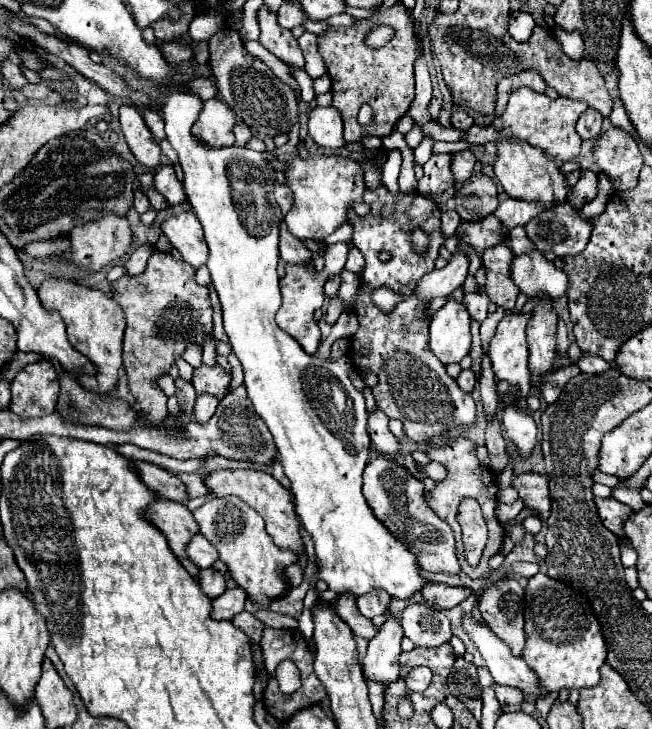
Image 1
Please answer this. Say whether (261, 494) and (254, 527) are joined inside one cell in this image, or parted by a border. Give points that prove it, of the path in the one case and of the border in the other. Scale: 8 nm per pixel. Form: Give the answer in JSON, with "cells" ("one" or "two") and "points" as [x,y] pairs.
{"cells":"two","points":[[220,498],[237,496],[248,504],[250,508],[256,510],[264,519],[266,530],[272,537],[274,544],[280,550],[287,550]]}

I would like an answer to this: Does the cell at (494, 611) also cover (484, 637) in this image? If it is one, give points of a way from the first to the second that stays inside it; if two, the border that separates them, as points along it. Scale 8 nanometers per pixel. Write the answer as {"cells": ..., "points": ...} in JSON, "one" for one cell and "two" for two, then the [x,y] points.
{"cells":"two","points":[[476,610],[484,619],[486,626],[489,626],[490,630],[493,630],[496,636],[501,638],[510,647],[513,655],[522,655]]}

